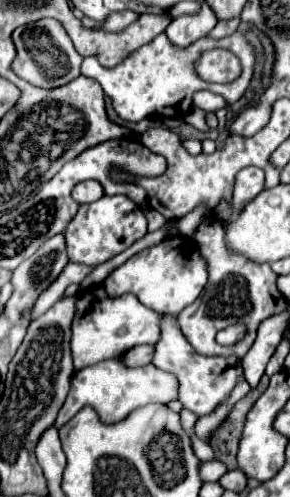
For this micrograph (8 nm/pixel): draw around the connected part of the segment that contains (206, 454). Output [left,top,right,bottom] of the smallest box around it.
[191,432,213,462]

